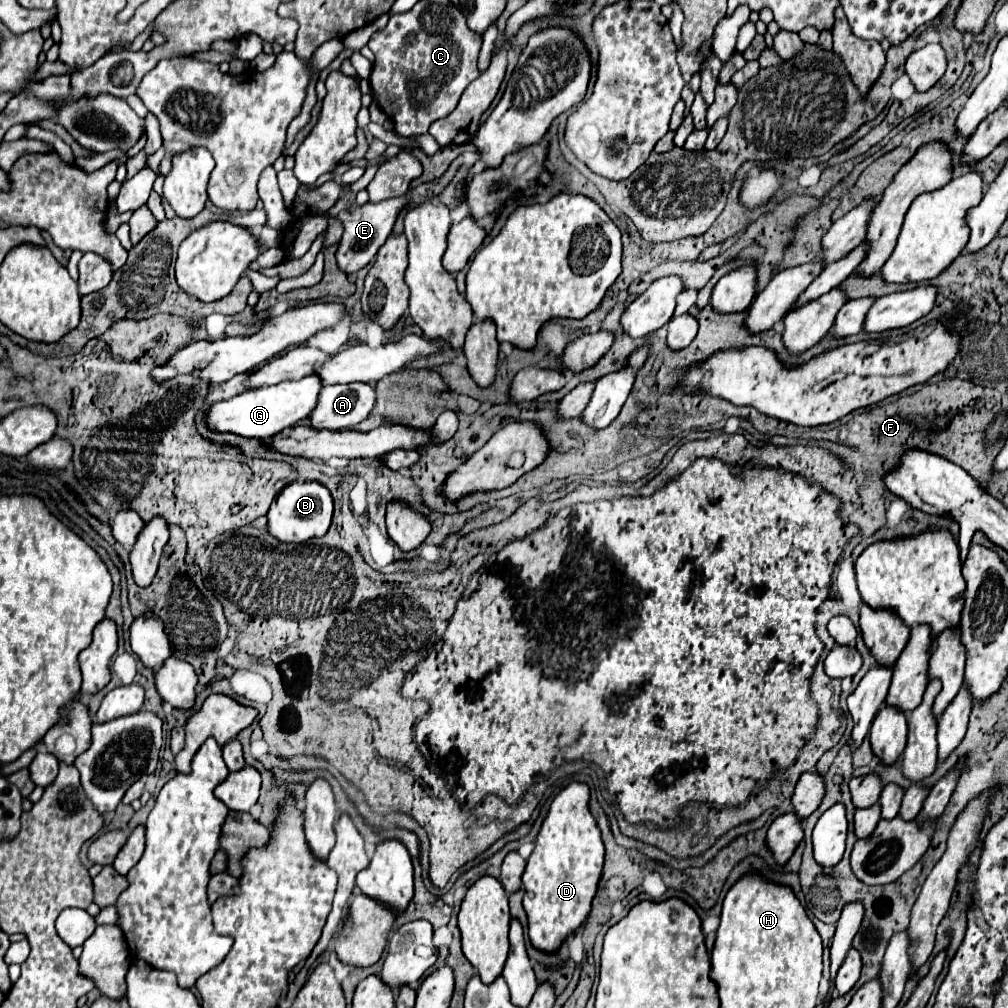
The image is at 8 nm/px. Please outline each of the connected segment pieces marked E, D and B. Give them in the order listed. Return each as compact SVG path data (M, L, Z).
M396 197L396 199L386 199L386 201L380 201L380 203L370 203L368 201L366 205L354 207L354 209L348 211L348 215L342 219L344 235L342 235L342 241L340 241L338 251L336 251L338 267L344 273L356 273L356 271L360 271L362 267L366 267L374 259L378 247L392 233L396 215L398 215L398 211L404 205L406 205L406 197Z
M570 783L566 785L550 805L550 811L540 827L540 833L536 837L536 847L528 859L526 871L524 871L524 909L528 915L528 935L536 949L540 951L556 951L570 933L574 933L584 919L590 913L590 903L598 887L598 879L602 875L602 863L604 863L604 843L600 837L600 829L596 827L594 817L588 809L590 803L590 789L586 783Z
M294 481L282 489L276 501L272 501L266 517L268 517L266 525L268 533L282 543L304 543L314 537L324 537L332 521L332 495L318 481L304 481L304 483Z

